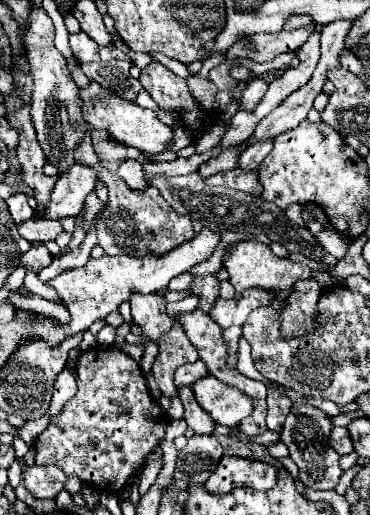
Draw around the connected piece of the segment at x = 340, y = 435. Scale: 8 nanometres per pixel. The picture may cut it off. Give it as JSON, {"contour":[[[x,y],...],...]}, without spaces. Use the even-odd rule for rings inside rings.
{"contour":[[[332,428],[330,446],[334,446],[334,450],[342,456],[350,454],[354,450],[354,444],[350,444],[350,432],[346,432],[346,428]]]}

